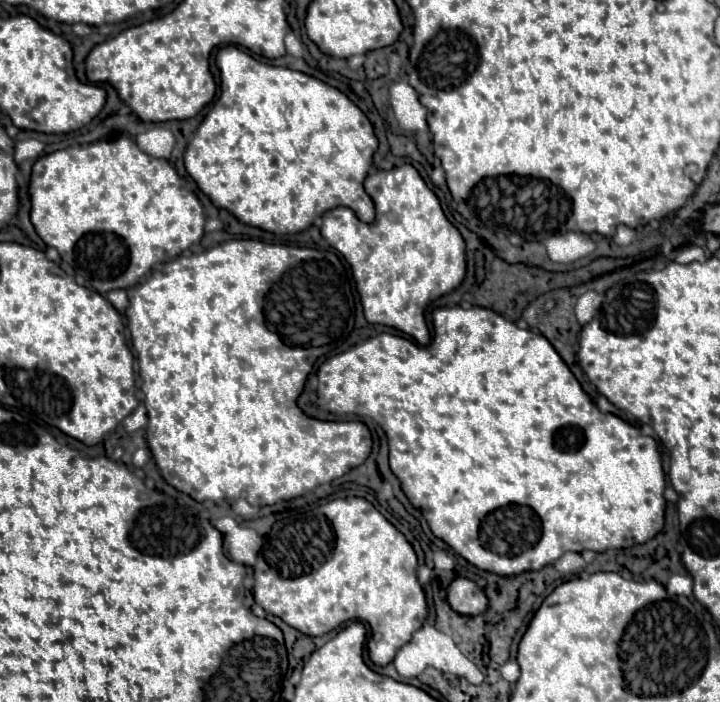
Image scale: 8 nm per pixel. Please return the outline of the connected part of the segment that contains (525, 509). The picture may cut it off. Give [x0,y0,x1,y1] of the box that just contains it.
[318,307,664,575]

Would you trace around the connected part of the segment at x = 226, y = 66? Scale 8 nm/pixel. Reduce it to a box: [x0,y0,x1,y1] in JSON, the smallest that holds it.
[184,45,378,233]

